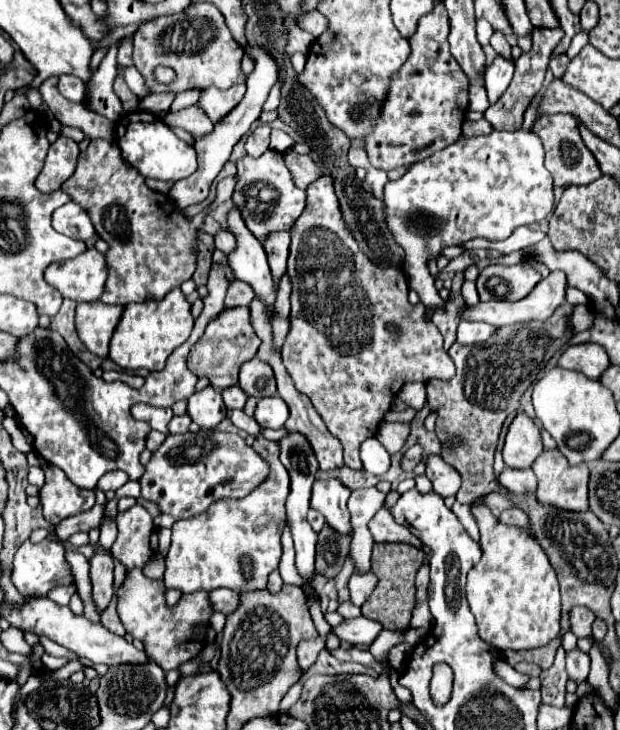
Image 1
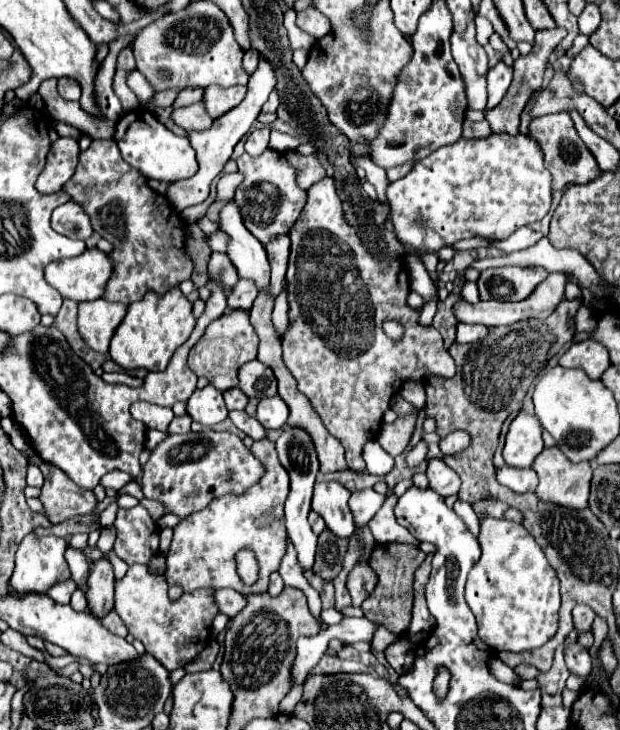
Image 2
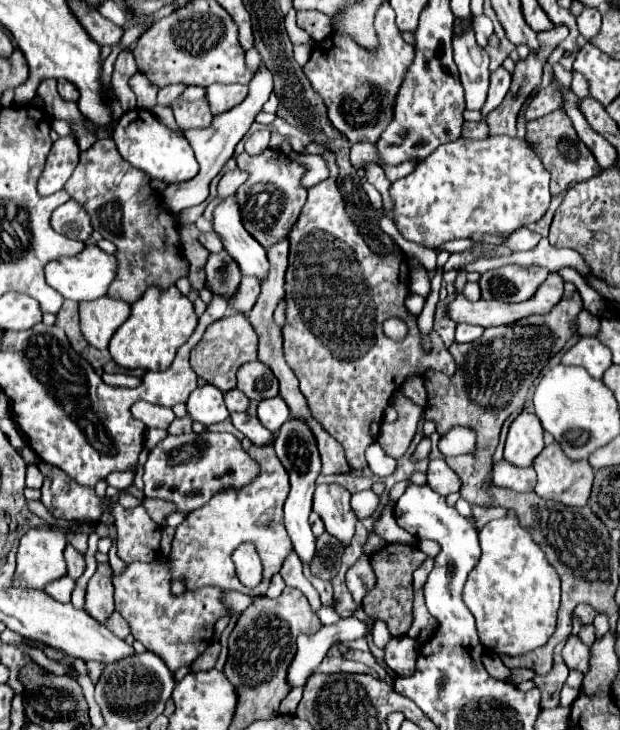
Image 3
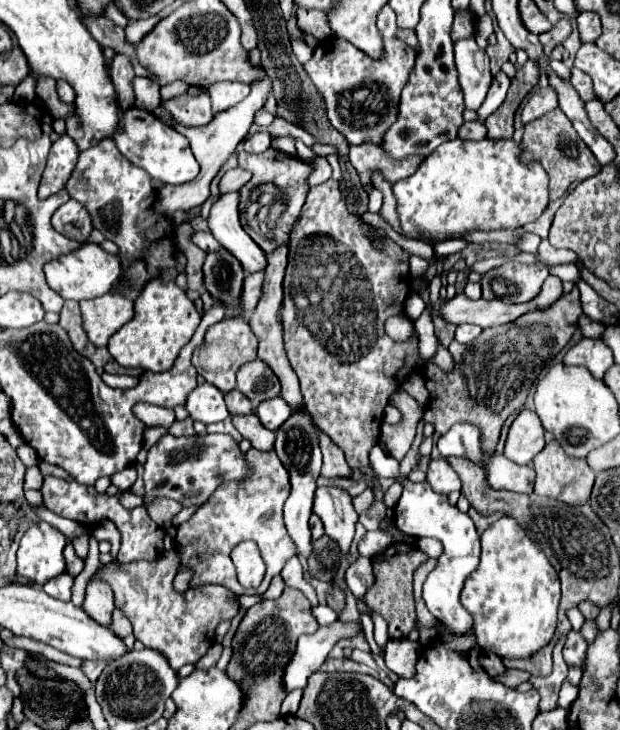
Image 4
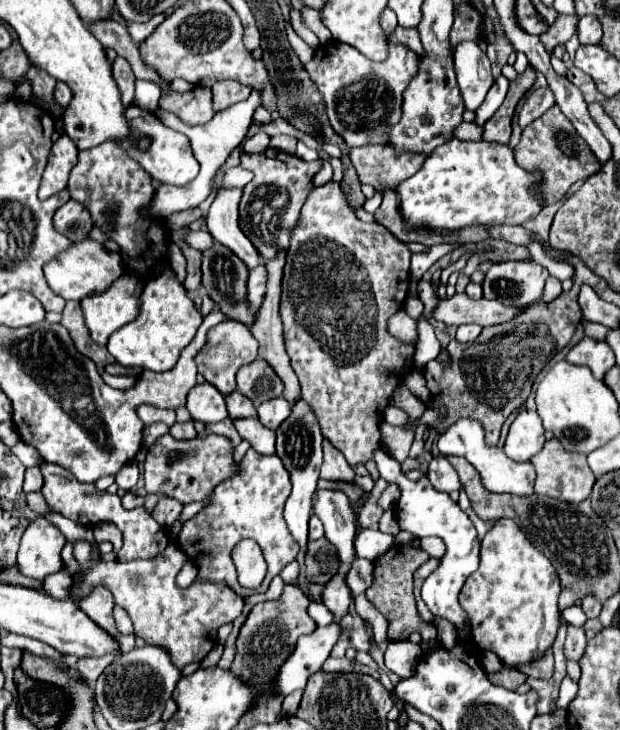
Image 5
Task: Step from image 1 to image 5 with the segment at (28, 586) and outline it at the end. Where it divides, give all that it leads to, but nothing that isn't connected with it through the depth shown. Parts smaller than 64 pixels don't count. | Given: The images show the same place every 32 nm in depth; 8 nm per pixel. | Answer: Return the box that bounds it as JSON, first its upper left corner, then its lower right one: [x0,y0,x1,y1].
[18,518,66,582]

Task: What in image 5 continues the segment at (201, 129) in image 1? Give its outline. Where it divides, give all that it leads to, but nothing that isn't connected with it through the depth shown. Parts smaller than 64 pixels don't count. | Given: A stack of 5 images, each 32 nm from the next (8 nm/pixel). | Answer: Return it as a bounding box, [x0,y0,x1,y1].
[160,88,214,126]

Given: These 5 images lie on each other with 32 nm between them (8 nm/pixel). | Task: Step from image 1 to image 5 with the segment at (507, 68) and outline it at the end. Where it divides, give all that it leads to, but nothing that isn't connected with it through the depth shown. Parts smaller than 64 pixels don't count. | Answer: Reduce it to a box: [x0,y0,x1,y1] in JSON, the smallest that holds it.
[476,74,508,124]

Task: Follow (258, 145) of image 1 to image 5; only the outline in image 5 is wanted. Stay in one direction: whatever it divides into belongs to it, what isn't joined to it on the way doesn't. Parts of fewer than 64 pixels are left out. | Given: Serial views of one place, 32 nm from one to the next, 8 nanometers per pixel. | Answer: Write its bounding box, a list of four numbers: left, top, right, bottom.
[244,132,270,152]

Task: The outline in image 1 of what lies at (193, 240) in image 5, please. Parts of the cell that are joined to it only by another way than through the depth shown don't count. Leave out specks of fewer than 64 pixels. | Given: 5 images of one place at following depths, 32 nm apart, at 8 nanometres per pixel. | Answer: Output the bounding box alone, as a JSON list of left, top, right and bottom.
[214,230,236,256]

